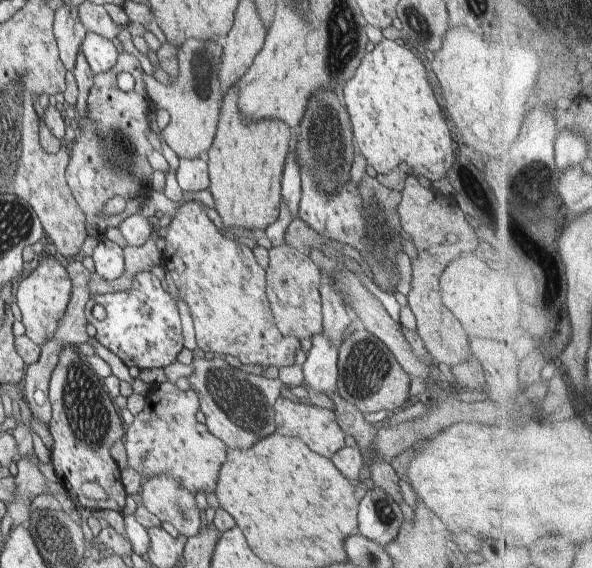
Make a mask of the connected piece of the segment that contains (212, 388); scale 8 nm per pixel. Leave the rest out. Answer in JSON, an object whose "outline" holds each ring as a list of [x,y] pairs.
{"outline":[[[216,356],[212,361],[208,361],[204,357],[202,359],[194,358],[190,365],[194,366],[194,373],[188,377],[188,381],[191,389],[198,395],[200,410],[206,416],[205,427],[228,448],[247,449],[275,431],[274,407],[284,386],[279,378],[267,379],[261,375],[233,368],[222,356]]]}

